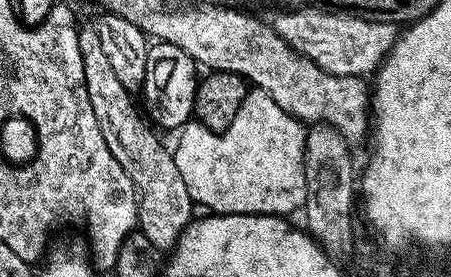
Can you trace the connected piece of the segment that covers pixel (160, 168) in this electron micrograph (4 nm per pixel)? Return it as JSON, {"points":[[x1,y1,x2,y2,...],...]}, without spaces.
{"points":[[82,25,78,38,87,93,95,110,99,132,103,132,103,140,107,140,107,148,111,148,115,160,119,160,127,176,131,176,131,184,137,193,137,225,155,248,172,251,181,233,195,218,195,203,191,200,191,192,187,192,187,184,183,184,179,168,175,168,173,151,157,139,158,131,147,121,138,103,137,106,133,103,134,95,130,90,123,88,119,75,113,71,109,57,105,55,96,25]]}

